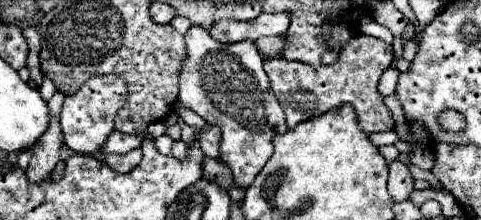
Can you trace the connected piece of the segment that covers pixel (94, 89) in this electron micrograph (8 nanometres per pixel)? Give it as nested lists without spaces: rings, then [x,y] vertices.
[[[107,74],[107,76],[89,78],[73,96],[65,96],[63,110],[59,116],[65,144],[79,154],[97,154],[107,142],[109,134],[115,130],[113,120],[117,112],[125,106],[127,94],[129,92],[127,92],[127,84],[123,76]]]

